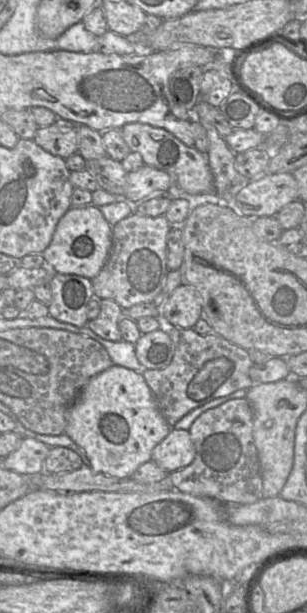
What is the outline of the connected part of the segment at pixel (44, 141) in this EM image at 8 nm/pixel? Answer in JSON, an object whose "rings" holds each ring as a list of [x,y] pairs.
{"rings":[[[58,118],[47,127],[39,127],[34,142],[52,155],[63,158],[78,153],[78,125],[72,121]]]}

